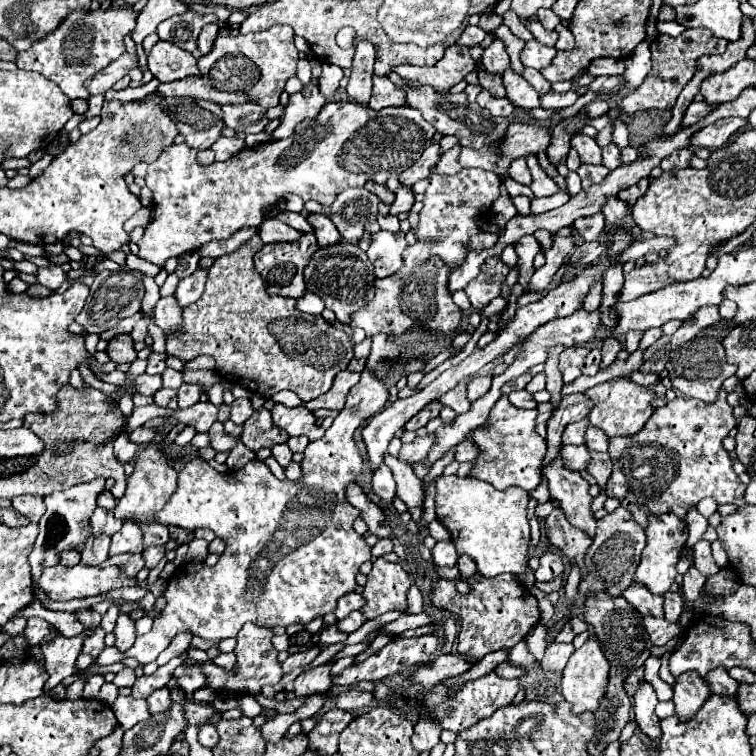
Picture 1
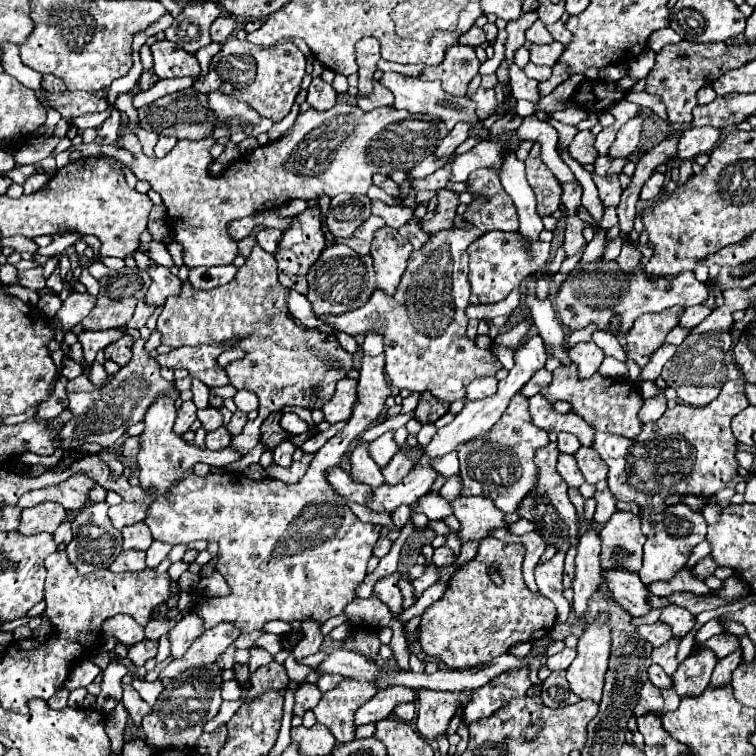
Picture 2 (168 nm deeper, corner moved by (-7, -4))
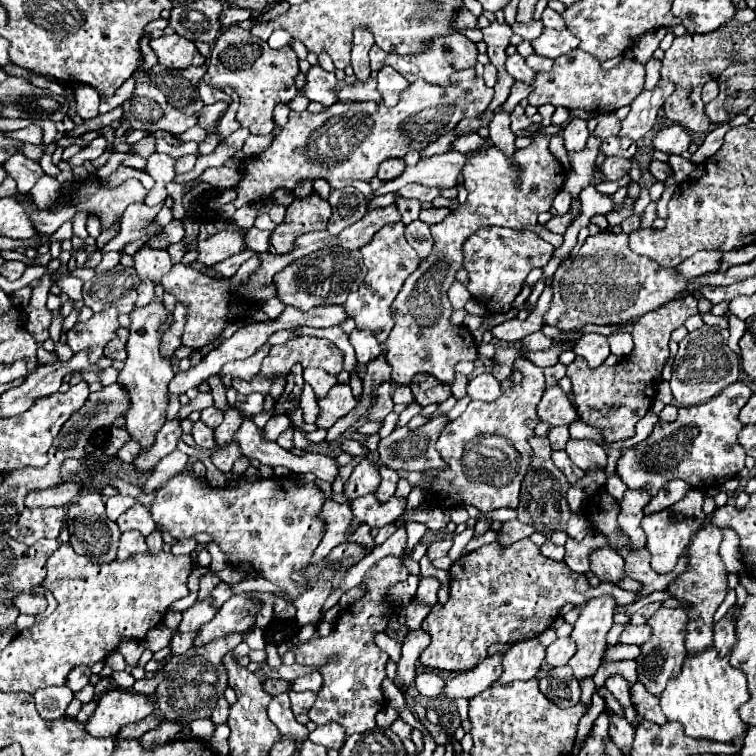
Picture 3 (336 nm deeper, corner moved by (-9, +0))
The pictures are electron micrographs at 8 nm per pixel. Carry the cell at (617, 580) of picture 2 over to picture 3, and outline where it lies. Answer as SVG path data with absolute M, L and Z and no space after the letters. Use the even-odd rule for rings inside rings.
M602 547L590 555L590 571L600 579L618 585L624 575L624 559L610 547Z

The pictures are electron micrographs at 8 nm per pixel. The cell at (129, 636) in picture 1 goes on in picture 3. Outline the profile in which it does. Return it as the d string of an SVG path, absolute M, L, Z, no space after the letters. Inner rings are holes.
M114 689L98 701L96 711L86 721L86 729L94 737L114 737L120 727L142 721L152 711L152 703L138 703L136 695L124 695Z

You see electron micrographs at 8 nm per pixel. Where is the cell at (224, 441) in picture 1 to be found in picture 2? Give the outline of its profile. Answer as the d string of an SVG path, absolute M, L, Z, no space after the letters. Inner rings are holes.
M220 427L220 429L212 431L212 433L206 433L206 449L218 451L218 449L224 449L220 445L226 445L228 447L230 441L232 441L232 437L230 437L230 433L224 427Z

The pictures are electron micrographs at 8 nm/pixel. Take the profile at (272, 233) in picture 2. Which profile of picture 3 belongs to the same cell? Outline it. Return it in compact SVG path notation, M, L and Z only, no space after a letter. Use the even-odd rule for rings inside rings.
M252 227L246 233L246 245L248 245L248 249L252 249L256 253L268 251L268 241L270 241L270 231L260 231L260 229Z

